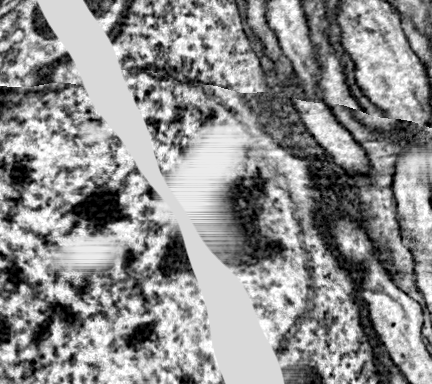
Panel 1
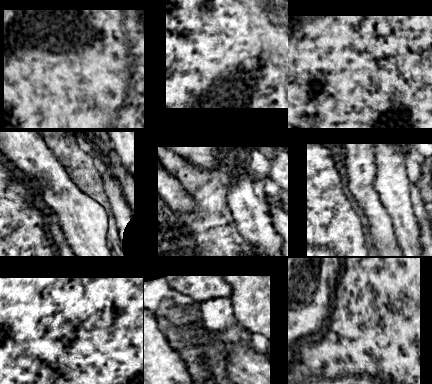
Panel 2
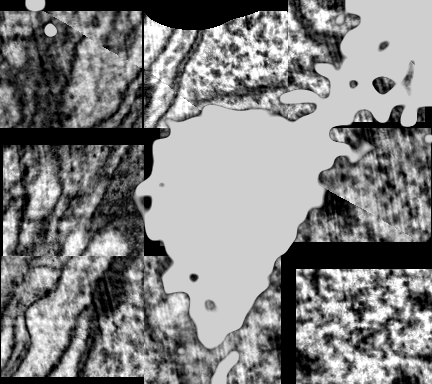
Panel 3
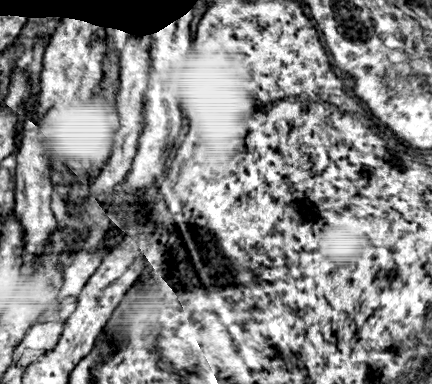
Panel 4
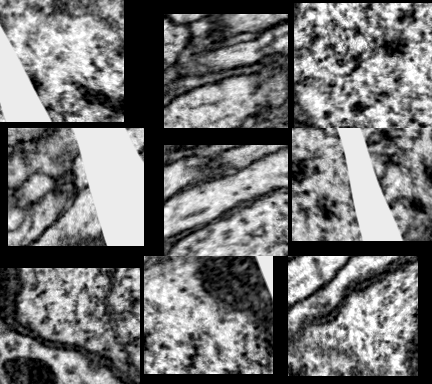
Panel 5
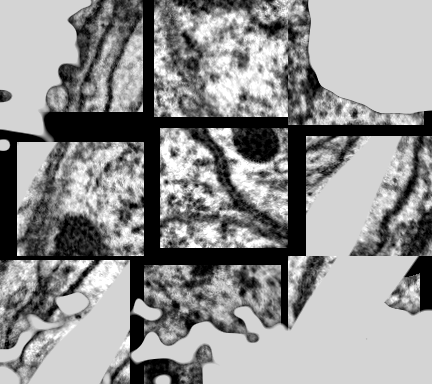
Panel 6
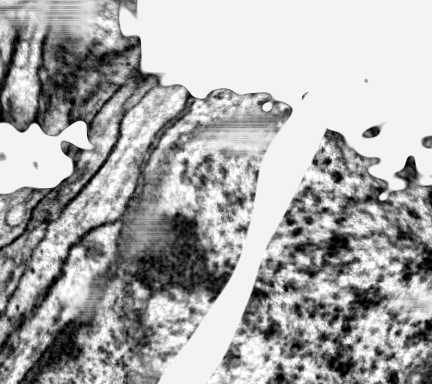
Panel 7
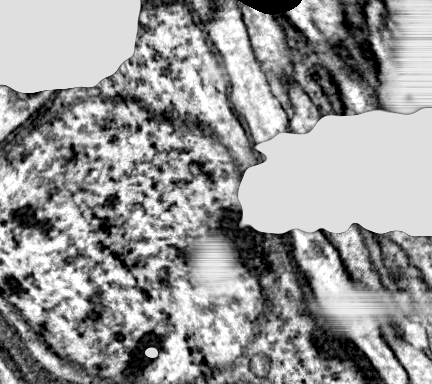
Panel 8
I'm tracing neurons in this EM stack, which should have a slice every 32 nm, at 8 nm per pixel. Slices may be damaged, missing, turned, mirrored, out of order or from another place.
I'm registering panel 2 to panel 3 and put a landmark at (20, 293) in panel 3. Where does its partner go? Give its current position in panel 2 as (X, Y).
(108, 193)

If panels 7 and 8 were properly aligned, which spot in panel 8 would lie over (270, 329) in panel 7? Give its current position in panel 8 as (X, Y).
(168, 276)

